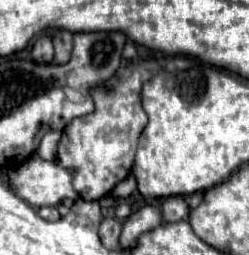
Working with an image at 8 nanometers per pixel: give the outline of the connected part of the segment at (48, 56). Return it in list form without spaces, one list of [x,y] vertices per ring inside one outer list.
[[[38,37],[34,41],[34,47],[32,47],[32,57],[38,65],[44,65],[44,63],[52,63],[54,59],[54,49],[52,49],[52,39],[50,37]]]

